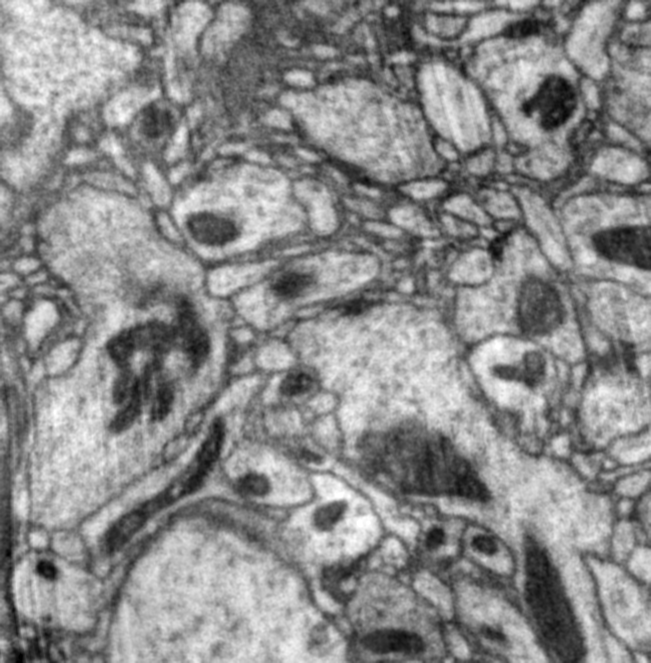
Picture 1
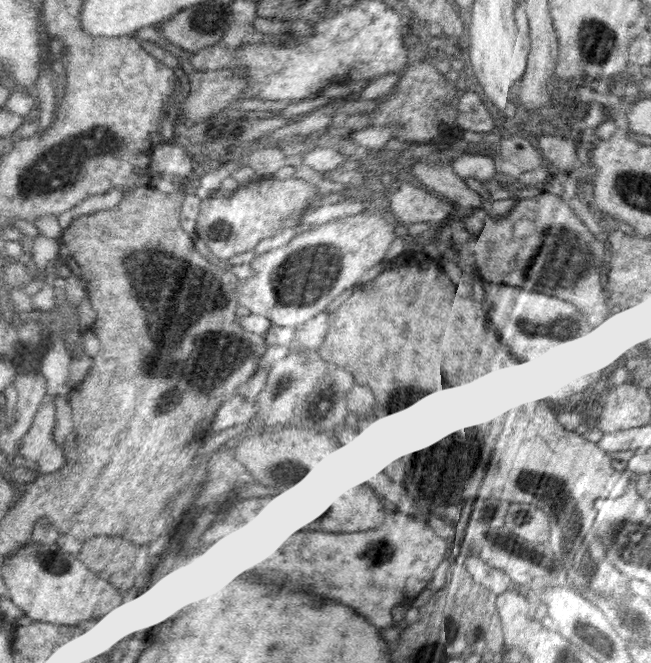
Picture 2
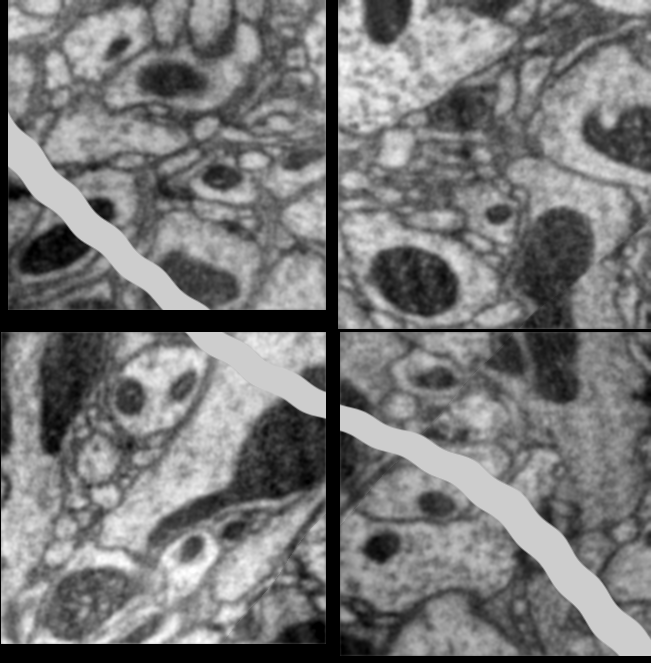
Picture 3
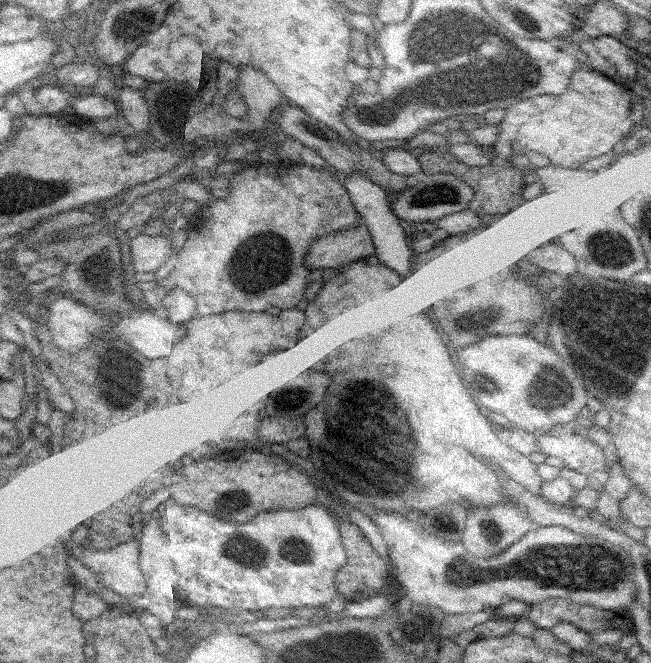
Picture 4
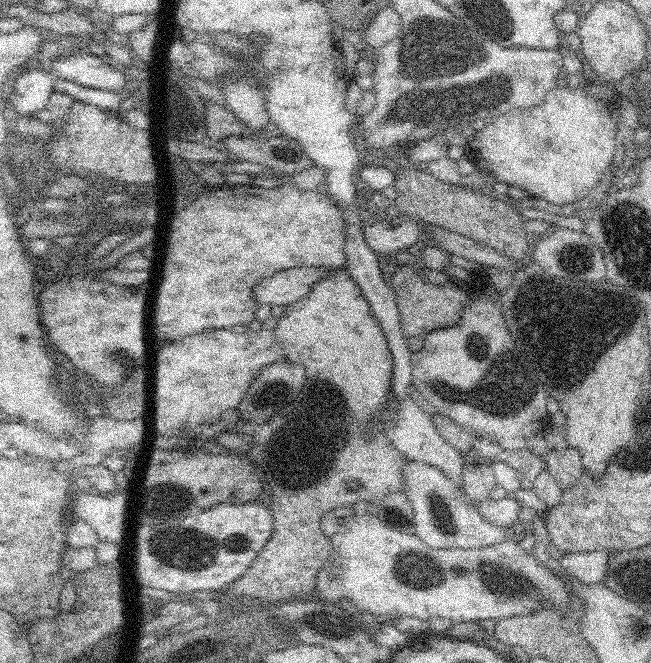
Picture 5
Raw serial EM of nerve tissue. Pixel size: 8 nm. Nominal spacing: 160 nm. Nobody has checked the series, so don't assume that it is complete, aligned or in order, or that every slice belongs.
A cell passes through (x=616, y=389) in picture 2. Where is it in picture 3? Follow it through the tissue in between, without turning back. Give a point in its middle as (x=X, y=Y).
(x=97, y=462)

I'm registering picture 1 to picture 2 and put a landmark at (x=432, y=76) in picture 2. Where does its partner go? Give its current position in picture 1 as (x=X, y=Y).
(x=375, y=107)

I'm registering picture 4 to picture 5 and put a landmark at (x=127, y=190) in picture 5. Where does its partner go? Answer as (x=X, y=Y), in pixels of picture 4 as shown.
(x=103, y=207)

